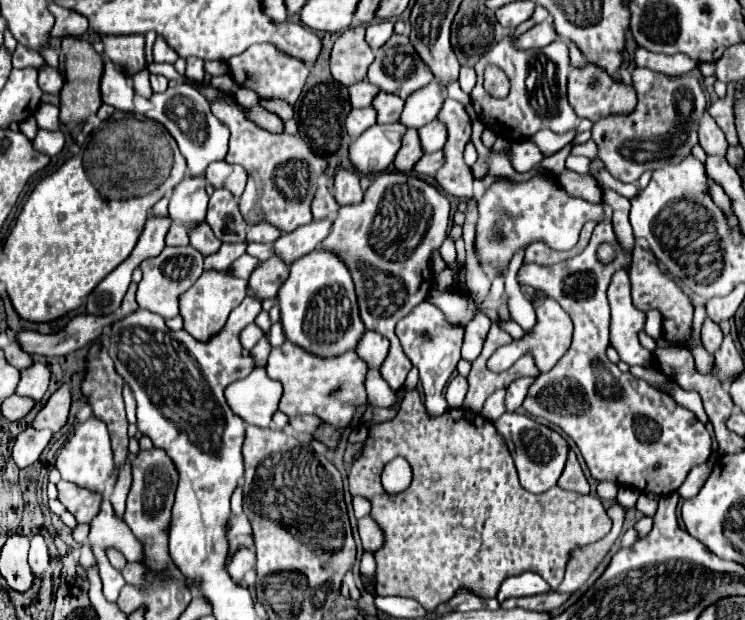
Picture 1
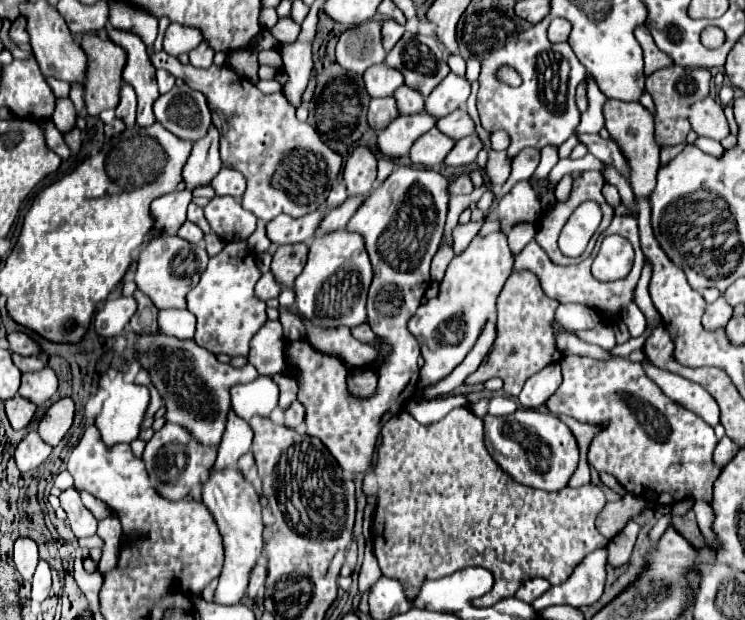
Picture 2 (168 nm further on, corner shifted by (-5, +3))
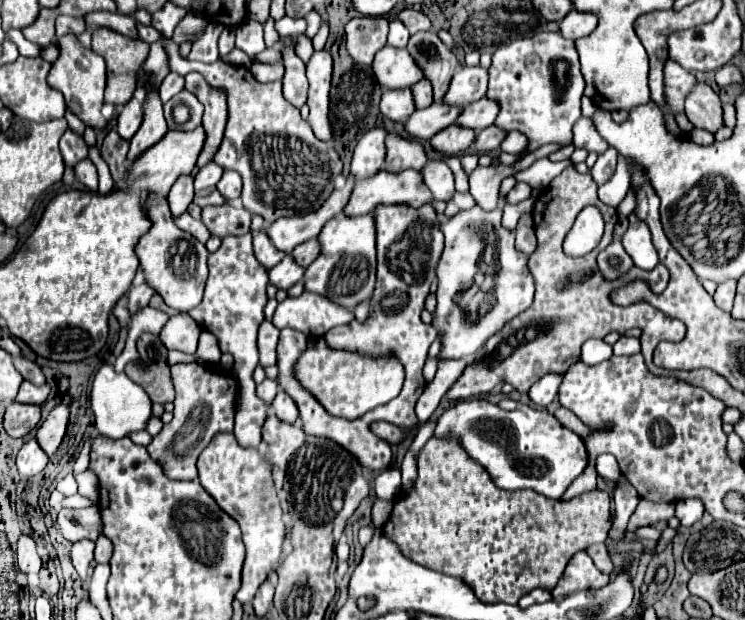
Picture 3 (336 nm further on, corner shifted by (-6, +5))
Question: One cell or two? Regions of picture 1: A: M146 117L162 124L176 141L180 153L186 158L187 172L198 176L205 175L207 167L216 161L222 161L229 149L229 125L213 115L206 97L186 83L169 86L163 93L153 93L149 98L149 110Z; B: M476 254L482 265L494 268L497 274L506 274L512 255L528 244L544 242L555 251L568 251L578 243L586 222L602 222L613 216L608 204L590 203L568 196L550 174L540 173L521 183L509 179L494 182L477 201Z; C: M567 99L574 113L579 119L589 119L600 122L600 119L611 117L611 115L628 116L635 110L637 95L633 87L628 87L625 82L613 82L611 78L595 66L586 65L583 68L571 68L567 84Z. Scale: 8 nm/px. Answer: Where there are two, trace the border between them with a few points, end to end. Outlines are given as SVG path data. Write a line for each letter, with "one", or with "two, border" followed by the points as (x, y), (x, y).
A: one
B: one
C: one

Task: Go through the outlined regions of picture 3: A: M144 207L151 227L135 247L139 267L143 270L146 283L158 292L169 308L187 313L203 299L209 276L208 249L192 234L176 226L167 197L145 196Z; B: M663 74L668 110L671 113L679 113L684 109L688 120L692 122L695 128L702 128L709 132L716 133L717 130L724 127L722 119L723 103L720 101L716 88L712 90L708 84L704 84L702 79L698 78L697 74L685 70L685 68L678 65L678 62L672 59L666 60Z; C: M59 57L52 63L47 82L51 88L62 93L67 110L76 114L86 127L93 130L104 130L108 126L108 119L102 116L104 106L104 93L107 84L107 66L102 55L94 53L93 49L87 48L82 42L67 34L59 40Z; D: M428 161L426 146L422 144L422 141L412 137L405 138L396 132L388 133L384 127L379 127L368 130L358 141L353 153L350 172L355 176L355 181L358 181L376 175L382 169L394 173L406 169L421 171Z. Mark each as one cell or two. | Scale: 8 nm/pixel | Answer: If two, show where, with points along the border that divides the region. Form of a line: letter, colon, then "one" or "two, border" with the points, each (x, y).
A: one
B: two, border (698, 78), (685, 96), (684, 108)
C: one
D: two, border (388, 133), (384, 138), (386, 153), (383, 168)

